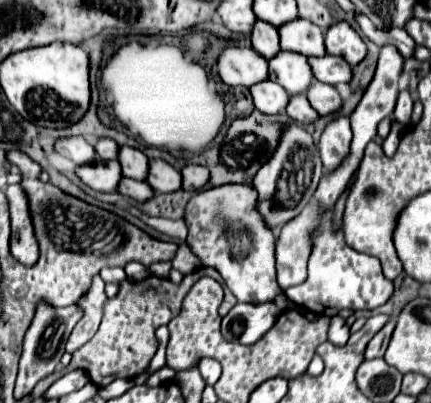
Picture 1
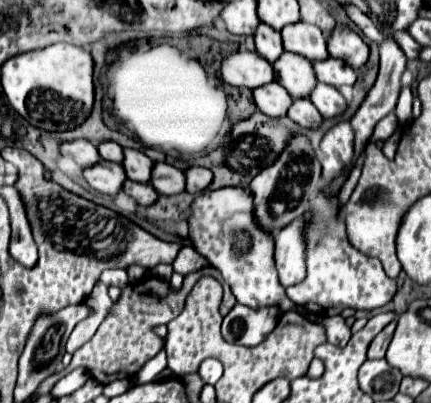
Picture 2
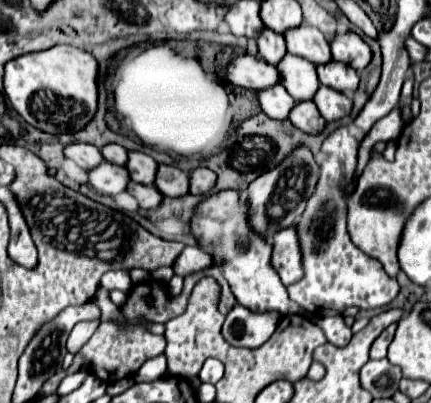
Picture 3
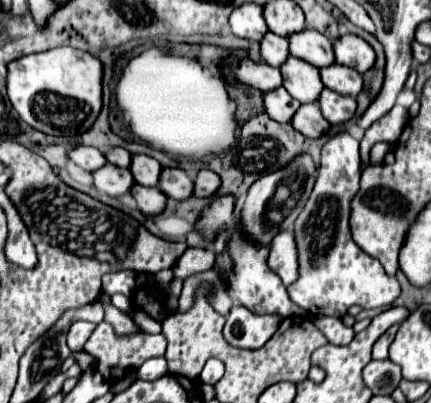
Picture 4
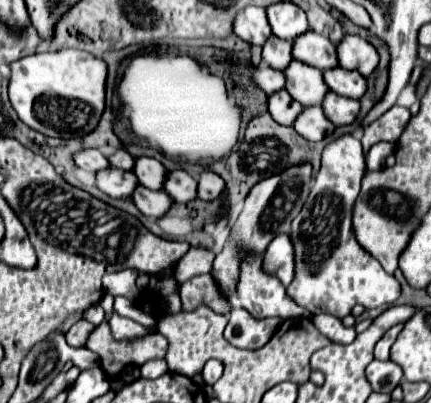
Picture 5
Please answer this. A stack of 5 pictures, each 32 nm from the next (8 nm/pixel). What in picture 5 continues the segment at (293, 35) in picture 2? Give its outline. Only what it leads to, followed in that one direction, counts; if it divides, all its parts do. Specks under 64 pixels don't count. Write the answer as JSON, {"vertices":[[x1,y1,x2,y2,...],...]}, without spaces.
{"vertices":[[312,30,296,36,292,40,292,56,304,64,310,64,318,70,336,66,336,46,322,34]]}

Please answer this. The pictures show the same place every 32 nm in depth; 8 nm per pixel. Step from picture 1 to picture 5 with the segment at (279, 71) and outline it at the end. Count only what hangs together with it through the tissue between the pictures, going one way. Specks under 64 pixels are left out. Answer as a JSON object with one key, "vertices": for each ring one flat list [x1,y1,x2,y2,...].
{"vertices":[[290,60,288,68,284,68,284,76,286,90,294,100,298,100,302,106,320,106,320,100,324,100,324,92,328,92,328,86,324,84,318,68,312,68,300,60]]}

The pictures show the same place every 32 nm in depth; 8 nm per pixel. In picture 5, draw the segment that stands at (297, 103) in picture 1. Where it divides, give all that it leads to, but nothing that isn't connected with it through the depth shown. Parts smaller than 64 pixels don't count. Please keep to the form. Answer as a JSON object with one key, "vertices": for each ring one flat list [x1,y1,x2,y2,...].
{"vertices":[[306,106,298,114,298,118,294,120,294,128,306,140,318,142,318,140,322,140,326,134,330,134,334,130,334,124,324,116,320,106]]}

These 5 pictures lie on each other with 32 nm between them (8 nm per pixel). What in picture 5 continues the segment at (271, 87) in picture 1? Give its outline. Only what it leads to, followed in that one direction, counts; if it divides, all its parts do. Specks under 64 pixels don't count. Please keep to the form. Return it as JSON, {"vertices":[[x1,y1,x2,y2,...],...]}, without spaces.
{"vertices":[[278,90,268,96,268,112,278,124,292,126,292,120,296,118,296,112,300,112,302,104,296,104,292,96,286,90]]}

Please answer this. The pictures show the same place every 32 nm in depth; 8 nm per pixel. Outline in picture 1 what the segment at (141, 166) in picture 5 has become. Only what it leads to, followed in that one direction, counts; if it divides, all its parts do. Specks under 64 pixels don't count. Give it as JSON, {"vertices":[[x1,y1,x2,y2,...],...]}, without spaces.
{"vertices":[[118,146,118,162,122,166,122,174,128,178,144,180,144,174,148,174,148,158,138,148]]}

